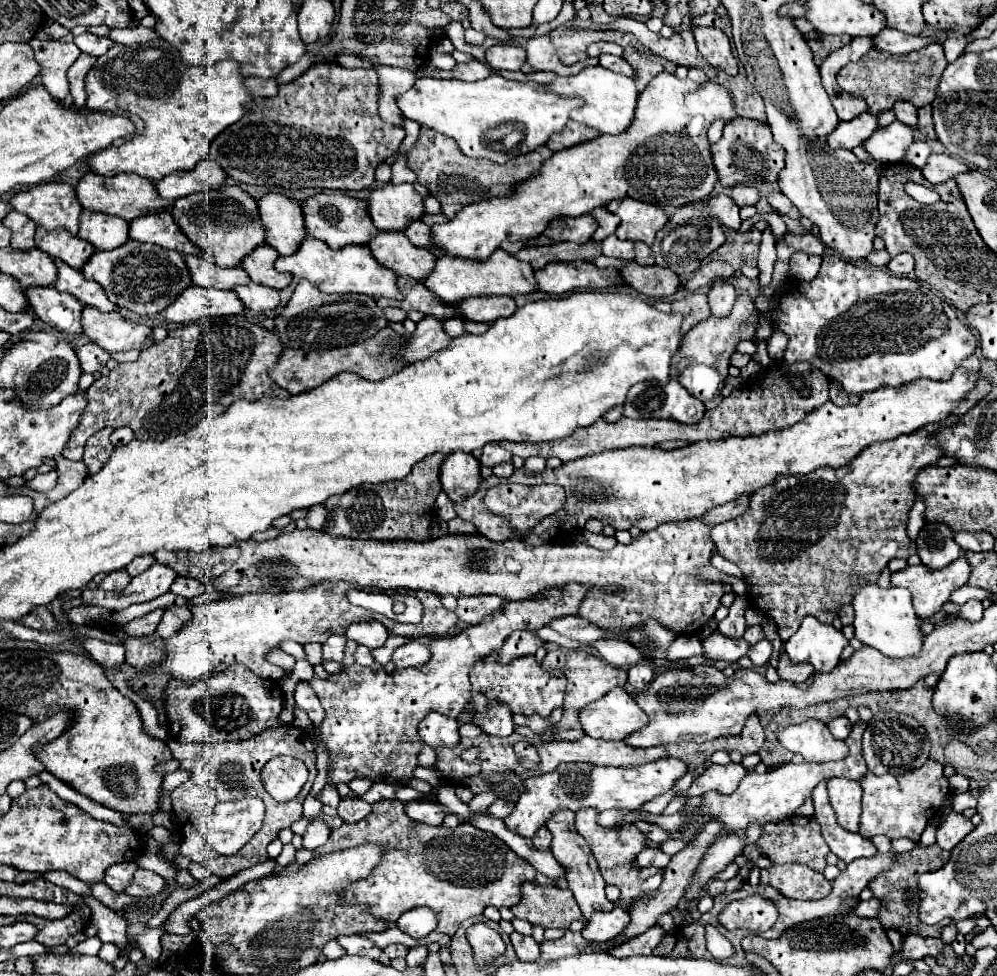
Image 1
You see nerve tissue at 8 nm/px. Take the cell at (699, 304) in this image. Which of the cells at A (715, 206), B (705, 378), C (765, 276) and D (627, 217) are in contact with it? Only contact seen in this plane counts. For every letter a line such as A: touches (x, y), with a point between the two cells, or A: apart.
A: apart
B: touches (696, 324)
C: apart
D: apart

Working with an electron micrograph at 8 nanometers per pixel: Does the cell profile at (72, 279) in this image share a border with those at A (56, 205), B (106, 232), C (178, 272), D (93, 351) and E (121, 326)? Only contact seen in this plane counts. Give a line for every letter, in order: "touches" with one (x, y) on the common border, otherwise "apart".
A: apart
B: apart
C: touches (101, 286)
D: apart
E: touches (99, 309)

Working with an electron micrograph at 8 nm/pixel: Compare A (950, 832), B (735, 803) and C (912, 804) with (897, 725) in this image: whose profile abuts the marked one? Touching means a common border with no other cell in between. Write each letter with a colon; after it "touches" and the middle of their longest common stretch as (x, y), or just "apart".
A: apart
B: touches (861, 747)
C: touches (894, 774)

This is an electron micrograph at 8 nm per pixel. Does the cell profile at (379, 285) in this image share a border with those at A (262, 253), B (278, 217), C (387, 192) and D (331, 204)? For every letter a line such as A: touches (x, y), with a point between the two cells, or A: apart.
A: touches (280, 271)
B: touches (295, 251)
C: apart
D: touches (334, 248)

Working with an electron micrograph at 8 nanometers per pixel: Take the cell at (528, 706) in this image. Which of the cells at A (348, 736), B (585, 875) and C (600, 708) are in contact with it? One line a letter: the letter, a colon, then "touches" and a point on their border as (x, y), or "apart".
A: touches (471, 669)
B: apart
C: apart

